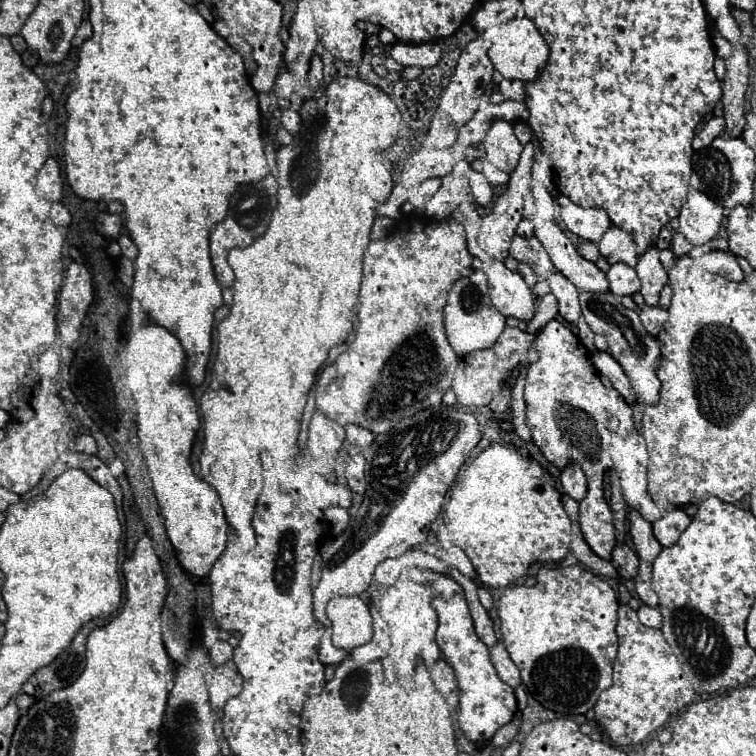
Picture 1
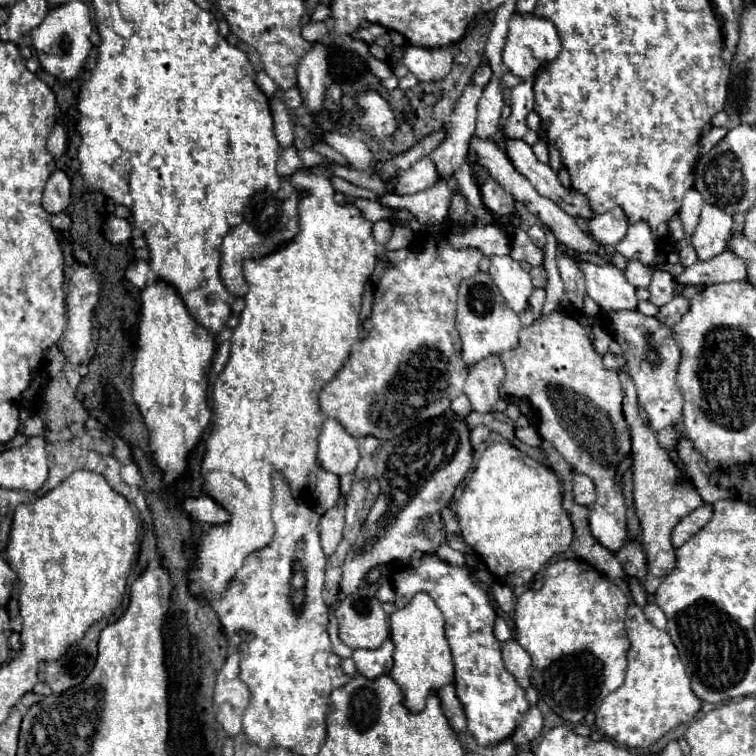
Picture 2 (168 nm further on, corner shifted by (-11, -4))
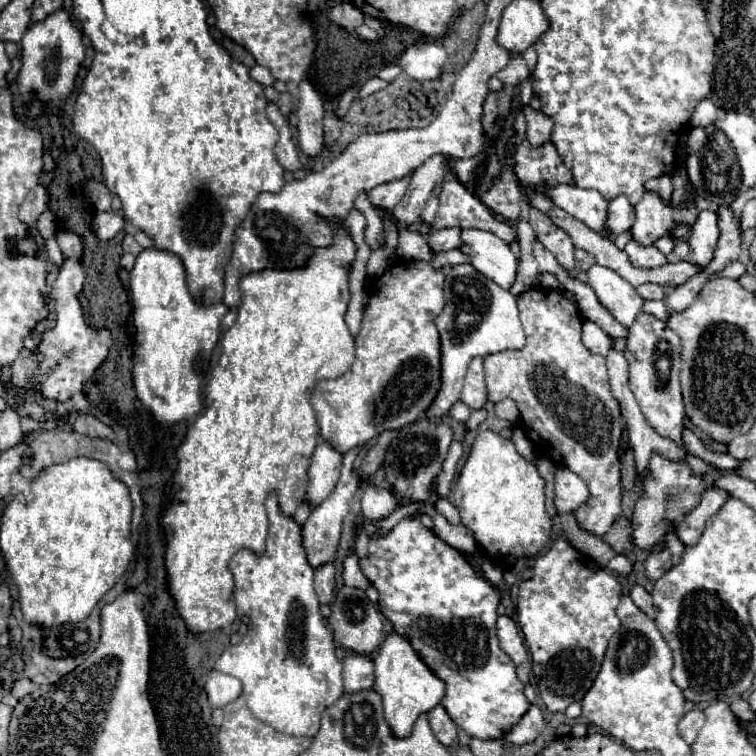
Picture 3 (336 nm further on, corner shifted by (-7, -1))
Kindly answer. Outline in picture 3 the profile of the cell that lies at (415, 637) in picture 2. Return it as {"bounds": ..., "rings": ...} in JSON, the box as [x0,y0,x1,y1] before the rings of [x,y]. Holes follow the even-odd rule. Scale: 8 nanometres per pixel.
{"bounds":[374,632,446,738],"rings":[[[398,632],[388,634],[382,648],[378,648],[378,652],[374,654],[374,664],[376,664],[374,690],[380,692],[380,696],[382,696],[386,720],[388,720],[394,736],[404,738],[412,732],[412,724],[416,722],[416,718],[422,712],[428,712],[436,704],[440,704],[440,700],[444,698],[446,684],[428,668],[428,664],[420,656],[420,652],[412,648],[410,640],[406,636],[400,636]]]}

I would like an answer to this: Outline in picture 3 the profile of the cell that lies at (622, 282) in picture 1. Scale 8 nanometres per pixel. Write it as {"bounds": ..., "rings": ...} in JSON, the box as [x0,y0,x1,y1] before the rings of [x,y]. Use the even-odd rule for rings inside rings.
{"bounds":[624,240,666,268],"rings":[[[630,240],[626,244],[624,252],[628,254],[630,262],[636,268],[658,268],[658,266],[666,264],[666,256],[656,246],[640,246],[634,240]]]}

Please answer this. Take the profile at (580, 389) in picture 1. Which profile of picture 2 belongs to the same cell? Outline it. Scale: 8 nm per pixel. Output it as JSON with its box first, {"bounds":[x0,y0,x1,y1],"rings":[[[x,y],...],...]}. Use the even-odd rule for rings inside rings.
{"bounds":[500,311,630,551],"rings":[[[552,311],[548,315],[540,315],[532,325],[524,327],[520,333],[520,345],[514,351],[506,351],[500,355],[504,363],[506,379],[500,385],[500,397],[508,397],[510,403],[528,401],[538,411],[538,433],[544,441],[552,443],[558,453],[572,465],[574,471],[582,475],[590,475],[596,485],[596,503],[590,505],[590,531],[592,535],[610,551],[618,551],[628,533],[626,533],[626,505],[620,487],[616,485],[616,467],[620,457],[630,453],[630,431],[622,413],[622,389],[618,383],[618,373],[608,371],[602,365],[602,357],[596,353],[588,329],[570,315],[560,311]]]}

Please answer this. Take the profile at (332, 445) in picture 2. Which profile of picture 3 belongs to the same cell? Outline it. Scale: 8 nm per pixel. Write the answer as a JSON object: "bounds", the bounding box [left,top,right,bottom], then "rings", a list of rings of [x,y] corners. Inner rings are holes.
{"bounds":[308,440,342,506],"rings":[[[328,440],[320,442],[314,450],[312,464],[308,470],[310,484],[308,484],[308,502],[312,506],[320,504],[336,486],[340,468],[342,468],[342,452],[338,452]]]}

